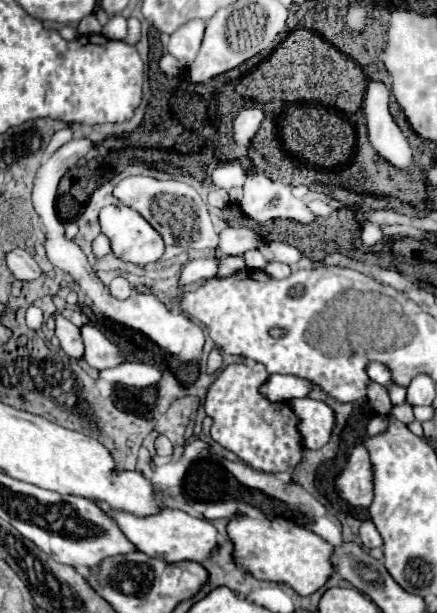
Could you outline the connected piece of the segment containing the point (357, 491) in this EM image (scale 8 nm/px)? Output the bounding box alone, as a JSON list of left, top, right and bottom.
[336,445,374,509]

